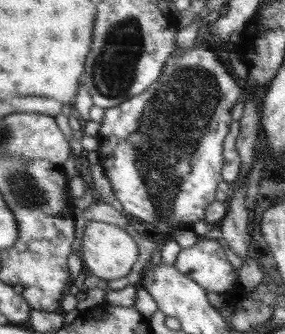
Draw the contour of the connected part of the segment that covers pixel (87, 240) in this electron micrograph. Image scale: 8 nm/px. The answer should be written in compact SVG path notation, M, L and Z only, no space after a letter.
M92 221L85 225L81 241L83 244L79 254L84 265L84 274L97 275L107 282L125 277L139 258L135 239L125 229L121 229L121 226Z

